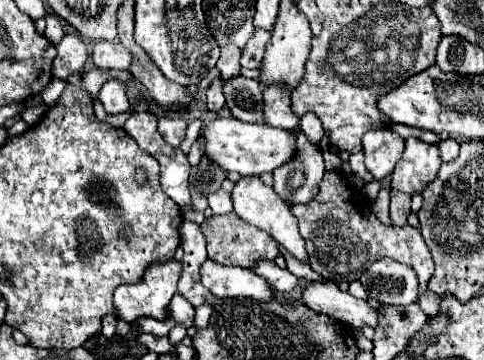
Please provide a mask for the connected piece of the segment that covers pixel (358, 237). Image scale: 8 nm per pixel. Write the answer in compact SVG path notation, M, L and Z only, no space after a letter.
M339 171L325 173L317 199L311 199L305 205L291 205L293 215L299 219L299 231L307 243L311 269L331 281L355 281L377 259L393 257L413 267L419 275L419 289L423 293L433 275L433 259L421 233L411 225L383 225L373 215L369 201L361 197L363 193L355 187L349 187L341 175L343 173Z

